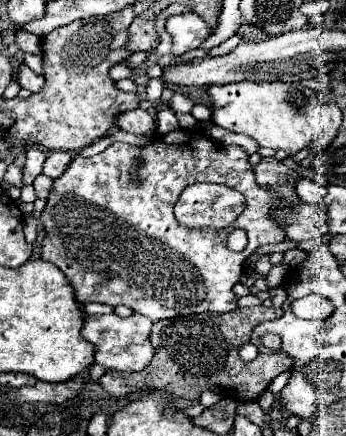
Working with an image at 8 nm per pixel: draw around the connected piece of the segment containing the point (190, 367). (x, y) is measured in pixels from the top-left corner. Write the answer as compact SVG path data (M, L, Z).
M239 307L231 313L213 315L187 315L157 321L151 331L151 343L155 349L155 357L151 365L139 373L119 373L107 371L99 383L101 387L115 399L125 399L137 389L159 389L171 395L199 401L203 391L213 391L221 397L235 401L253 401L257 399L269 383L283 371L293 365L293 357L275 353L275 355L259 355L255 361L241 361L239 349L249 343L251 333L257 323L273 321L281 317L281 307Z

